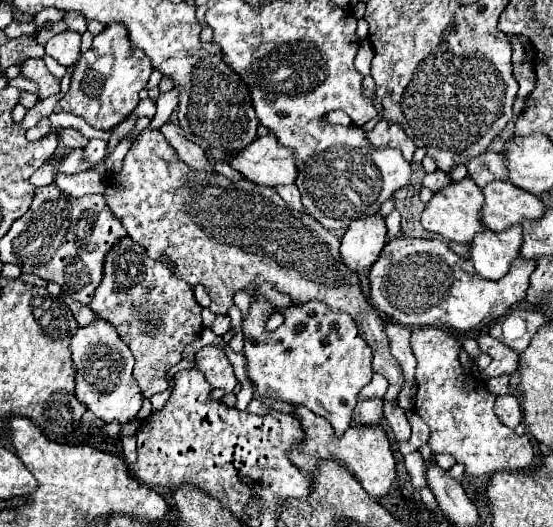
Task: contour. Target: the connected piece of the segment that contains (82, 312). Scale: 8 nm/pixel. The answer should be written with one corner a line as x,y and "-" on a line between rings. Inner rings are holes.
63,296
63,300
65,300
67,306
71,308
71,312
73,312
75,320
79,322
79,326
89,326
91,322
95,322
95,314
93,314
93,310
91,310
89,306
83,306
83,304
75,302
75,300
69,298
69,296

